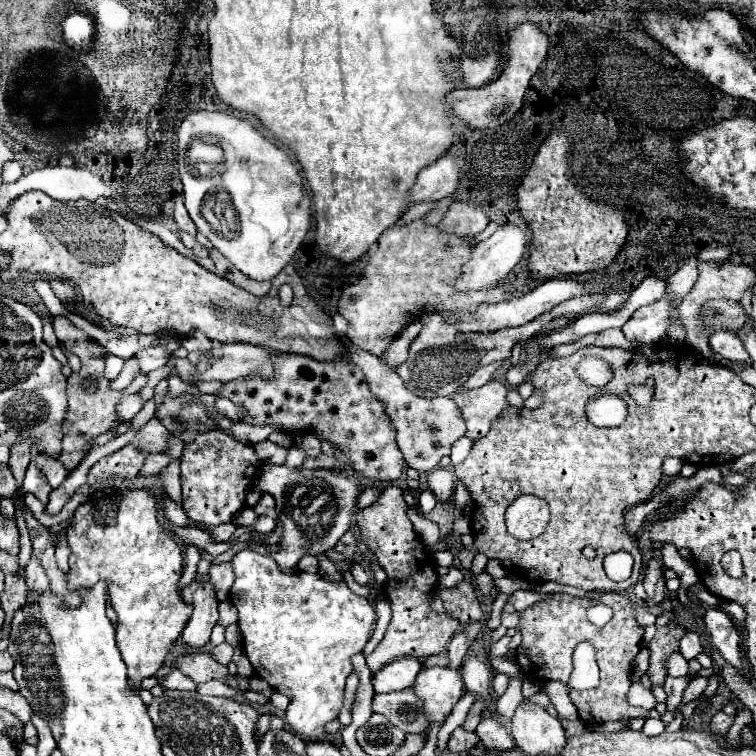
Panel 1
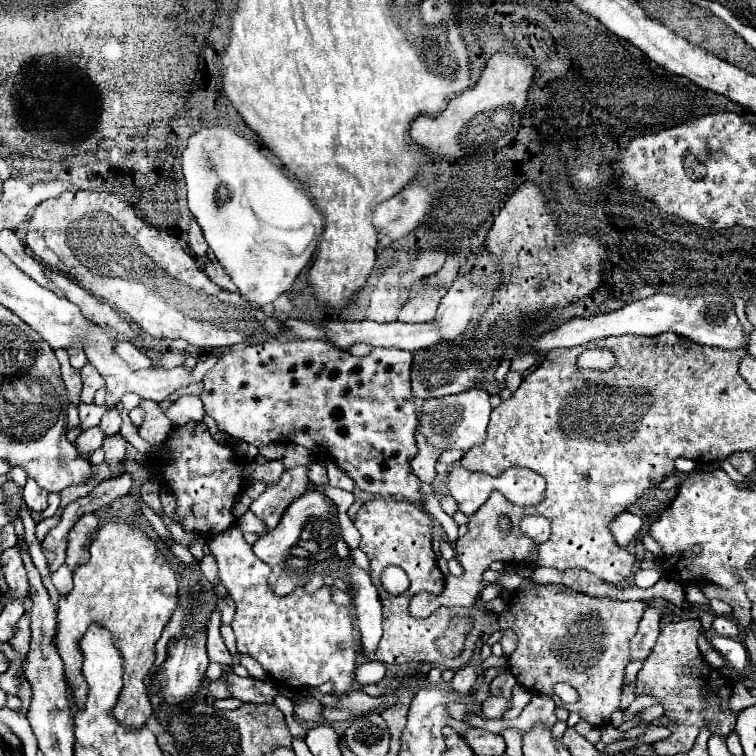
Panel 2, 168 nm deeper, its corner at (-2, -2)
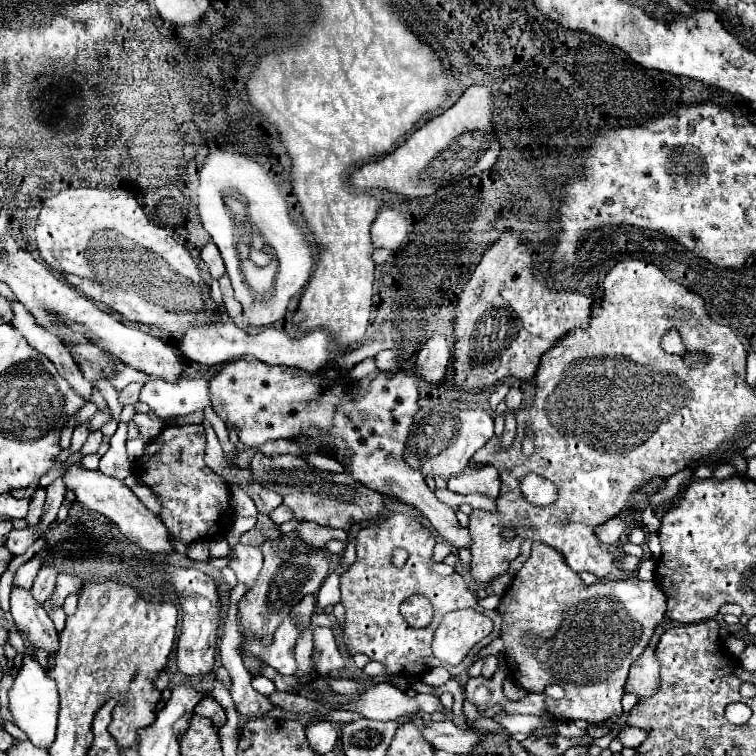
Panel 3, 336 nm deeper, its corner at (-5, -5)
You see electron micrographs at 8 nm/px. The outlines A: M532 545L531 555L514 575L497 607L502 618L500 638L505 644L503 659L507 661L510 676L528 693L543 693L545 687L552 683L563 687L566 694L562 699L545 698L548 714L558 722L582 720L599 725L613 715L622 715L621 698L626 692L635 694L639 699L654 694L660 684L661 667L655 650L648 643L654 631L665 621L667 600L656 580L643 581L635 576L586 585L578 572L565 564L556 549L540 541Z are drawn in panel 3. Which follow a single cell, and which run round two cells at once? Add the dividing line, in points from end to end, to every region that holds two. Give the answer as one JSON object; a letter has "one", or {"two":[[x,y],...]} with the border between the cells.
{"A":{"two":[[647,643],[629,666],[623,687],[626,691]]}}

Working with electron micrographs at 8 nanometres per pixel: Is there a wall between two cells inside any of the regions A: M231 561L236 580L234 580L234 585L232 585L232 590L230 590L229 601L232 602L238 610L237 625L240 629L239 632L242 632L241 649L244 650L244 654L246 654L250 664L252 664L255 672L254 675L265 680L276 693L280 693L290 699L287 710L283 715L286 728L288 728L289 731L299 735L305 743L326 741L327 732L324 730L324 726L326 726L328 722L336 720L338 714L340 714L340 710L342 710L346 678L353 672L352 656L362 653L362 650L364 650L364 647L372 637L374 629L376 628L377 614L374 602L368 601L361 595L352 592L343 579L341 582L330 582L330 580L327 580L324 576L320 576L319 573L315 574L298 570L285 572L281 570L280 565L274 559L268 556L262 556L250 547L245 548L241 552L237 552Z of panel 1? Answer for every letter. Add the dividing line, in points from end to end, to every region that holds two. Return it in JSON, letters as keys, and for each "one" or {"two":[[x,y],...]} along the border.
{"A":"one"}

